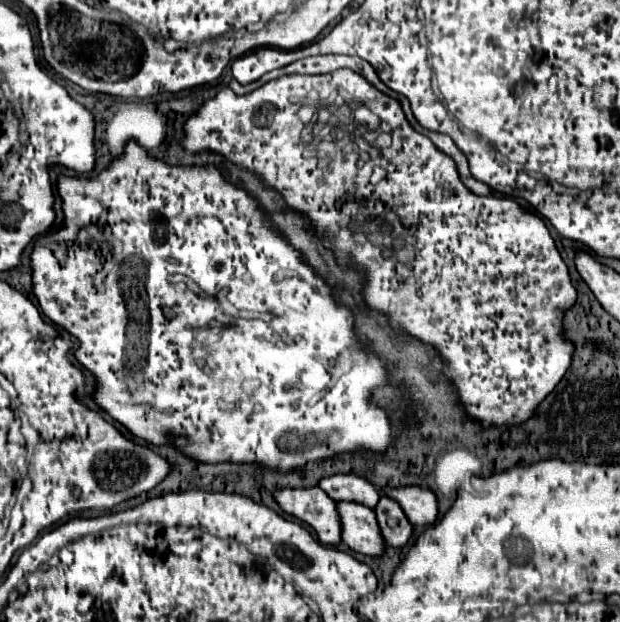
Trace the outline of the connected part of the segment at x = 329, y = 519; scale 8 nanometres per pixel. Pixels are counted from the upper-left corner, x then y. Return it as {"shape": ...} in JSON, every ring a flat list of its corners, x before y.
{"shape":[[279,488,273,492,283,512,309,524,323,544,341,542,341,522,337,520,335,502,321,488]]}

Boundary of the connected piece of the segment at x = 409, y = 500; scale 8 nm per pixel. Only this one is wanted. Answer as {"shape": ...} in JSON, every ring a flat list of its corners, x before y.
{"shape":[[403,486,403,488,379,488,381,494,397,500,407,520,413,526,429,526,437,518,437,498,429,488]]}

